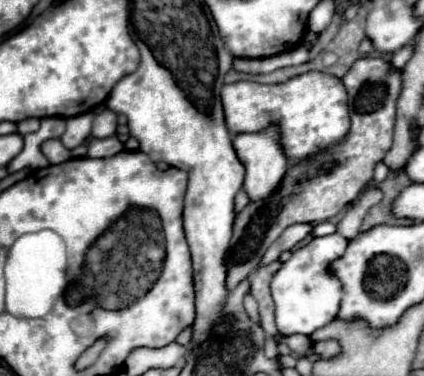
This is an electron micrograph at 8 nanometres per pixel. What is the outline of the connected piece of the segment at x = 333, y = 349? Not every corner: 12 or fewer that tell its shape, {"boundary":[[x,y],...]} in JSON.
{"boundary":[[336,339],[314,341],[312,353],[334,359],[342,353]]}

